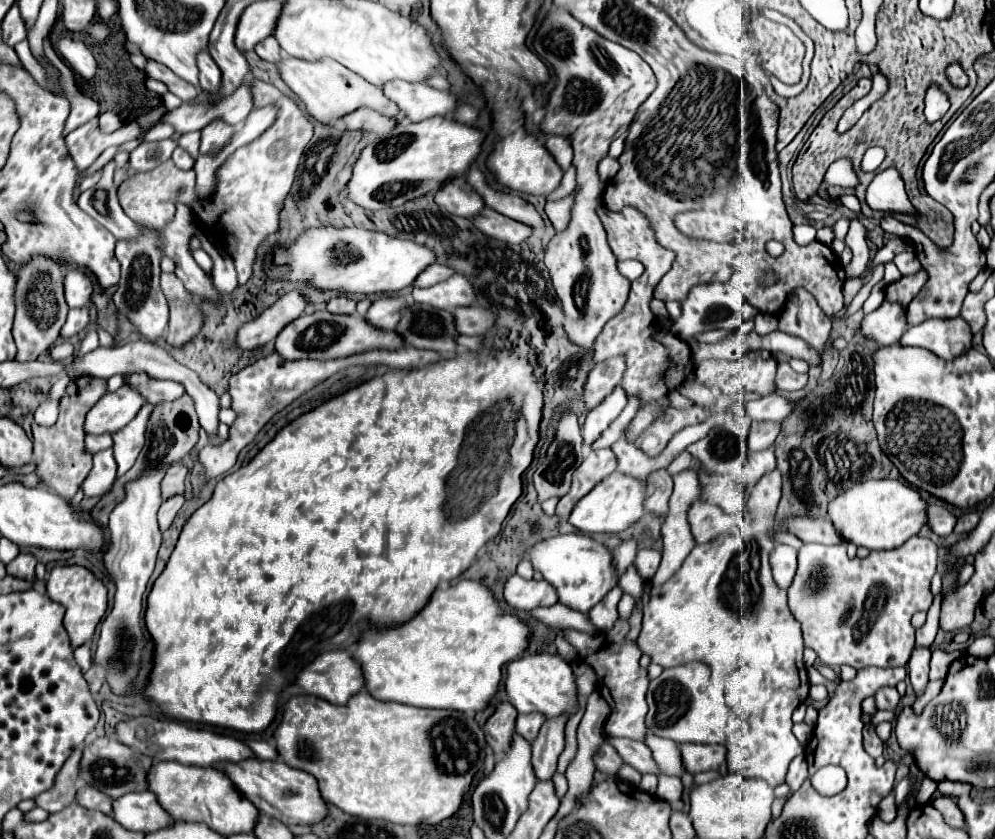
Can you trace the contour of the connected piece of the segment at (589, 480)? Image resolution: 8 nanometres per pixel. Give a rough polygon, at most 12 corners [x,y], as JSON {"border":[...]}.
{"border":[[611,449],[591,451],[575,469],[571,489],[557,505],[567,519],[603,477],[617,469]]}

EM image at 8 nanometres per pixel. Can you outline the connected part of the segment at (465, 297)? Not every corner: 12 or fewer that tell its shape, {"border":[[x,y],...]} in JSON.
{"border":[[459,273],[431,287],[413,287],[413,299],[437,309],[477,303]]}

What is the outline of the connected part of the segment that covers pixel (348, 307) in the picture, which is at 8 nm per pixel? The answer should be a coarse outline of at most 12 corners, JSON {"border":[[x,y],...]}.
{"border":[[337,295],[327,303],[331,313],[355,313],[357,303],[347,295]]}

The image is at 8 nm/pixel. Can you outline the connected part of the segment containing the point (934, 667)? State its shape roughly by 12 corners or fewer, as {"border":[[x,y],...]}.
{"border":[[967,649],[933,651],[929,679],[943,681],[951,661]]}

